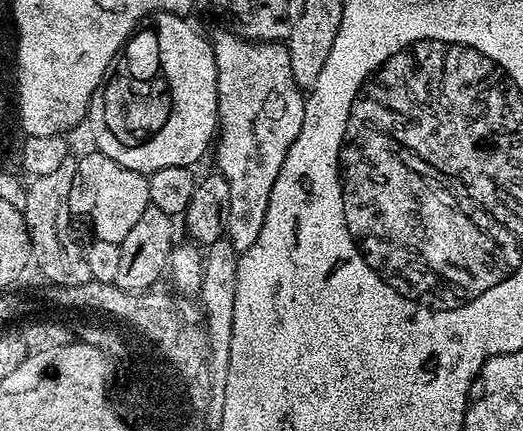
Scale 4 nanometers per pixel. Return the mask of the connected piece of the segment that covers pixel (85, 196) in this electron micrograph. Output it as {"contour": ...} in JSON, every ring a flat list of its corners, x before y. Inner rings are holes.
{"contour":[[97,149,91,152,91,155,78,159,76,177,72,181,70,194,71,216,87,215,94,226,94,239,122,244,124,237,128,237,132,225,140,221,140,213,144,213,144,209,150,206,148,178,141,171,124,169,124,165,112,161,112,157,102,154]]}

